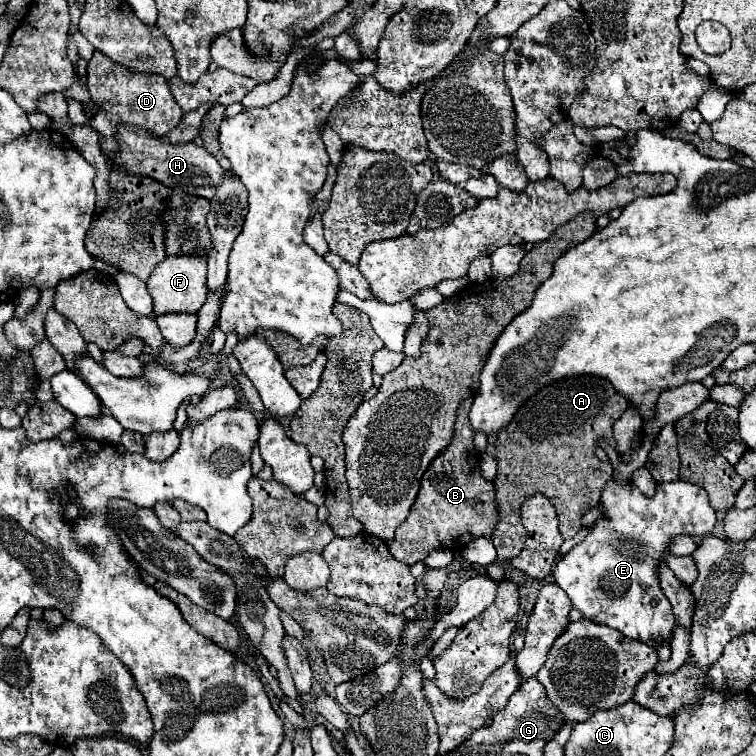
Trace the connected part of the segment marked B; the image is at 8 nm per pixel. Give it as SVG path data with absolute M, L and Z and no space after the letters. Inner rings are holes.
M466 398L456 410L454 436L446 450L442 450L428 466L422 476L418 496L412 504L408 518L396 530L394 542L388 544L390 554L412 566L424 560L432 550L452 550L460 552L470 540L478 536L492 534L498 522L498 510L494 500L494 484L484 480L480 474L480 454L476 452L472 440L474 430L468 420L472 398Z

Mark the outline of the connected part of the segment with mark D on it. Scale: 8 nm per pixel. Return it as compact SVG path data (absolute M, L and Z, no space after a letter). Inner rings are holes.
M94 52L92 60L88 62L88 92L92 102L98 106L98 134L100 136L114 136L118 126L138 126L144 128L148 134L162 136L168 134L180 120L182 110L174 102L168 80L160 74L146 74L134 72L110 58L102 52Z

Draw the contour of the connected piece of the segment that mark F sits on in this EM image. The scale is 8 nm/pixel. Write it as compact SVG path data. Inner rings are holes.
M168 256L158 264L148 284L148 294L154 300L154 316L162 314L196 314L208 296L206 286L206 258L204 256Z

